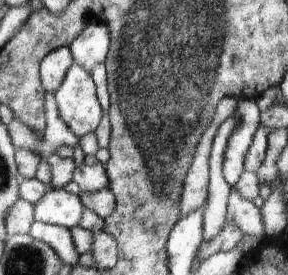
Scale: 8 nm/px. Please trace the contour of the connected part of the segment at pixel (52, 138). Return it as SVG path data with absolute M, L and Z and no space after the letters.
M46 92L44 96L46 98L46 112L49 118L45 138L46 144L43 149L35 152L48 160L52 155L56 155L61 146L73 147L76 136L74 129L69 127L68 122L62 116L58 95Z

